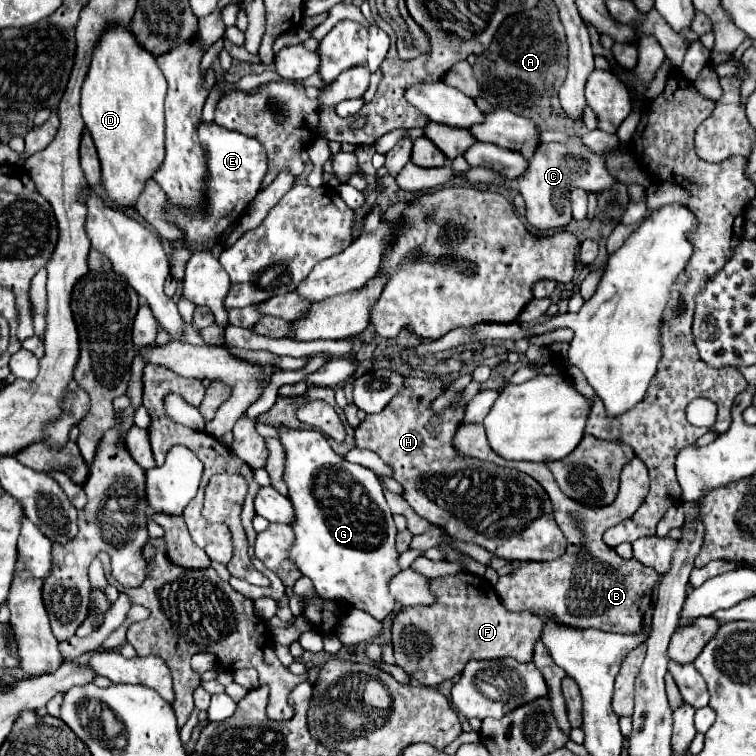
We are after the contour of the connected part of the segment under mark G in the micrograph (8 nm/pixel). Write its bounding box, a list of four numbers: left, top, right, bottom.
[278,426,400,620]

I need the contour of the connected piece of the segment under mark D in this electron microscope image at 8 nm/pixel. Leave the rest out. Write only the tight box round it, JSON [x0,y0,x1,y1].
[82,26,166,208]

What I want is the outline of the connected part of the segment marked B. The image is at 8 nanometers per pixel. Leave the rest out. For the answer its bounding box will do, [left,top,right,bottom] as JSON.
[454,422,660,634]

